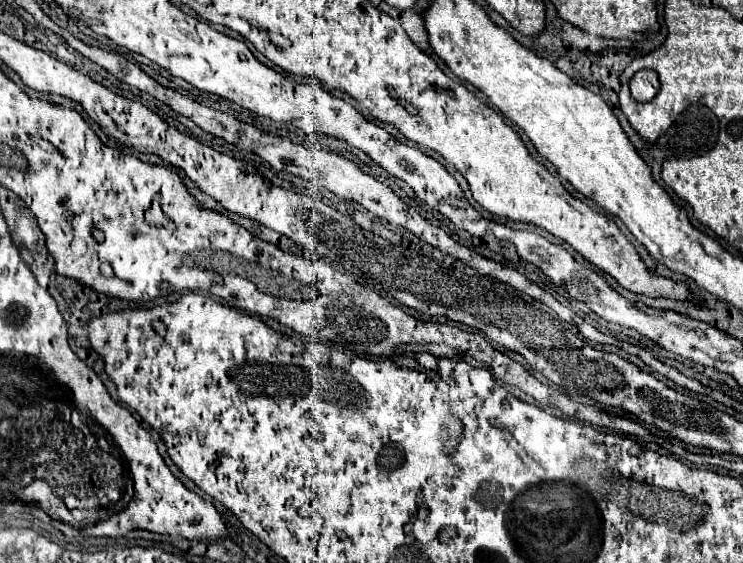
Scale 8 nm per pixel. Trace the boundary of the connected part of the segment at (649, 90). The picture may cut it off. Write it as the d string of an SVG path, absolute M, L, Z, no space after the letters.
M641 69L637 71L631 81L629 81L629 89L631 89L631 97L639 103L647 103L651 101L657 91L659 91L659 79L657 73L651 69Z

